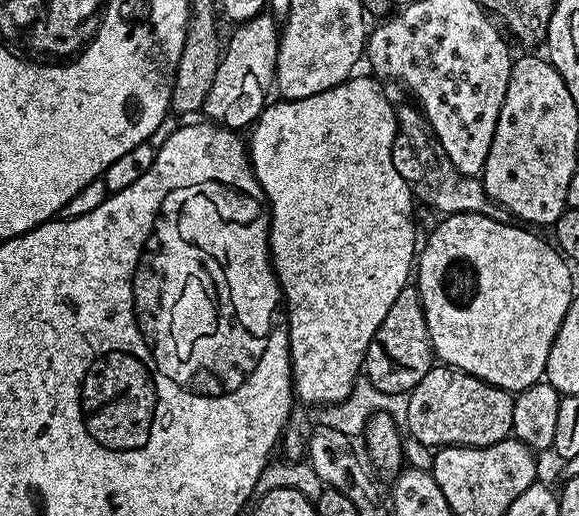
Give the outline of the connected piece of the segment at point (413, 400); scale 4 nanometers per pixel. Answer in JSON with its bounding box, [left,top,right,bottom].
[404,363,515,451]

